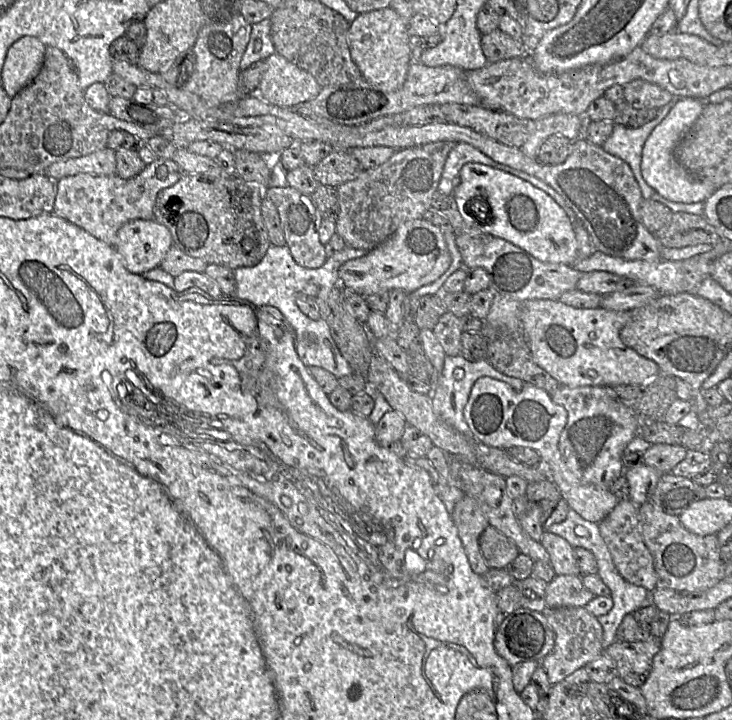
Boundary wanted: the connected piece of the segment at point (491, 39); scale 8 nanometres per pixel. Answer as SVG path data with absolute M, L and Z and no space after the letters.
M498 28L482 35L481 49L488 64L510 58L523 57L527 52L519 39L514 39Z

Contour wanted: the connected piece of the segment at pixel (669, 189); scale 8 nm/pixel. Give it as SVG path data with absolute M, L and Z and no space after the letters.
M683 98L678 101L662 122L654 128L644 144L641 160L642 177L667 200L680 203L705 202L716 190L710 182L699 180L689 174L674 156L676 146L699 118L705 104L696 98Z

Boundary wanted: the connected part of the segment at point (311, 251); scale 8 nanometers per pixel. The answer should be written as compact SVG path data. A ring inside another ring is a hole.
M290 186L264 188L264 197L270 199L276 206L286 246L294 260L303 267L315 269L321 267L327 260L325 246L321 243L318 233L320 213L310 194L303 193Z

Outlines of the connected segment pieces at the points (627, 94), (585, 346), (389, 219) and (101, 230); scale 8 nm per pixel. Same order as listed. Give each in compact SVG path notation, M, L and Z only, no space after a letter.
M637 79L623 86L623 100L635 109L660 108L674 98L655 84Z
M534 299L522 303L521 322L533 360L561 385L613 387L642 384L661 373L656 362L640 355L622 342L620 332L631 319L631 314L632 311L615 311L600 307L574 308L559 300Z
M439 141L396 150L386 163L372 170L365 170L356 179L338 186L339 214L335 220L336 233L347 246L369 251L387 240L402 224L422 219L424 213L431 209L446 158L454 145L450 141Z
M157 158L132 178L115 175L77 174L56 181L52 214L82 228L98 240L115 246L118 230L133 219L152 219L158 193L175 184L185 174L171 158Z

